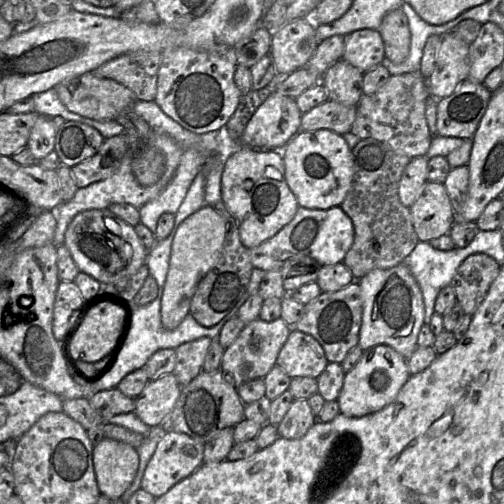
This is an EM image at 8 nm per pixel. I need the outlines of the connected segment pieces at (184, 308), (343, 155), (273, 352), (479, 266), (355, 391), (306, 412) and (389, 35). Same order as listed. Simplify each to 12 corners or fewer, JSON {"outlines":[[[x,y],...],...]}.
{"outlines":[[[208,205],[172,243],[161,324],[177,328],[217,262],[225,220]],[[327,129],[299,131],[282,149],[299,207],[340,206],[352,149]],[[248,323],[220,370],[237,387],[276,365],[293,326]],[[469,255],[450,286],[467,315],[486,297],[501,266]],[[380,344],[345,374],[339,413],[362,417],[395,400],[407,360]],[[295,400],[276,426],[299,439],[317,421],[307,400]],[[401,8],[385,14],[379,33],[386,59],[404,62],[410,29]]]}

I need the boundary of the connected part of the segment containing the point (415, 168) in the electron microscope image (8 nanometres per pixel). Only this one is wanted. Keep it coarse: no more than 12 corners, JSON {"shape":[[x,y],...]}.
{"shape":[[420,156],[406,166],[399,199],[410,208],[425,187],[428,161]]}

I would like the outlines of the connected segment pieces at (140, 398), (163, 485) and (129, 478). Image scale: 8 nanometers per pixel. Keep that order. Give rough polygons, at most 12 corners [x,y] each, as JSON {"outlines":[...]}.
{"outlines":[[[173,373],[149,381],[135,415],[151,428],[173,410],[181,387]],[[165,433],[140,488],[155,499],[203,464],[204,443]],[[104,438],[93,446],[100,493],[118,500],[134,480],[139,456]]]}

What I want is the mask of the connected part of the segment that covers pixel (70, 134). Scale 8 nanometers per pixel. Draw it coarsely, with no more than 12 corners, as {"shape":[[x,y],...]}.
{"shape":[[65,121],[54,151],[71,168],[93,157],[103,141],[97,129]]}

